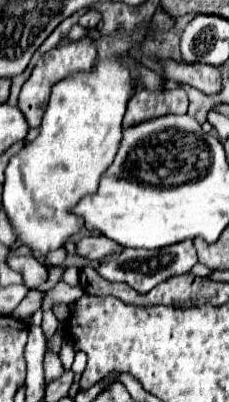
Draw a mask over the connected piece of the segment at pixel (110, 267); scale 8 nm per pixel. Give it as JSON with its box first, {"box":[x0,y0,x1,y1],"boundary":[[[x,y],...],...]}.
{"box":[97,241,197,293],"boundary":[[[181,241],[175,245],[161,247],[161,249],[123,249],[121,255],[117,255],[109,261],[103,261],[97,267],[97,271],[101,271],[101,277],[105,277],[109,281],[123,281],[123,283],[131,285],[133,289],[137,289],[139,293],[147,293],[157,283],[161,283],[169,277],[187,273],[195,263],[197,263],[197,255],[195,255],[193,241]]]}

